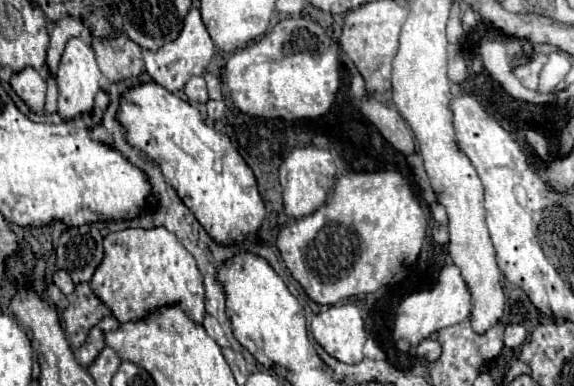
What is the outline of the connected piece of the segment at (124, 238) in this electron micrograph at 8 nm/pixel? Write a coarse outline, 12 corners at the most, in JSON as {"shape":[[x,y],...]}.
{"shape":[[167,228],[103,238],[91,290],[119,322],[177,304],[203,322],[203,274]]}

